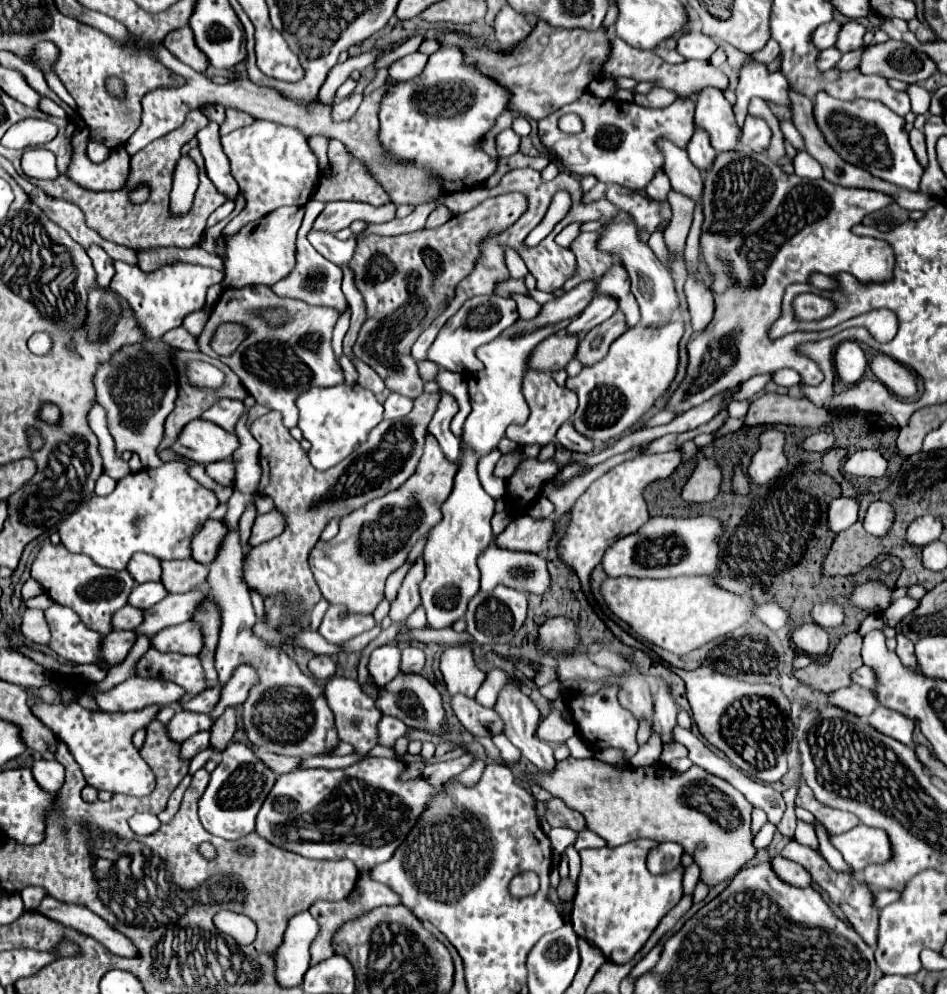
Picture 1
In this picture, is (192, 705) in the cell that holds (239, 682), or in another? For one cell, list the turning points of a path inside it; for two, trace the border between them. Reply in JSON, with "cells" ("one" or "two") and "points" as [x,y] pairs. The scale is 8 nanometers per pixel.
{"cells":"two","points":[[212,714],[212,711],[215,711],[216,705],[218,705],[218,703],[220,702],[221,692],[224,688],[224,684]]}

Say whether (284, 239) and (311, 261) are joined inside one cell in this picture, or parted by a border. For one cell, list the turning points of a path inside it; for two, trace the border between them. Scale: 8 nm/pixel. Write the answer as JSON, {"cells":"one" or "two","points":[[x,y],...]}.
{"cells":"two","points":[[271,286],[287,277],[294,270],[295,240],[305,215],[304,206]]}

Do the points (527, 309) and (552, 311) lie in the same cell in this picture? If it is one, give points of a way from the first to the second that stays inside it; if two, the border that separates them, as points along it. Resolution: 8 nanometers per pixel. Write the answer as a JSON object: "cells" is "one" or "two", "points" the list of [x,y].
{"cells":"two","points":[[521,318],[523,320],[532,320],[533,318],[536,318],[537,314],[539,314],[539,312],[542,310],[542,305]]}

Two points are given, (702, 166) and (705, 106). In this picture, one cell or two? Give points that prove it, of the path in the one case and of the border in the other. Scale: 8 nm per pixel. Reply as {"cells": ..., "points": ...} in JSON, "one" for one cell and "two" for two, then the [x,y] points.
{"cells":"two","points":[[695,128],[705,131],[705,134],[708,134],[709,142],[712,144],[713,150],[716,151],[717,154]]}

